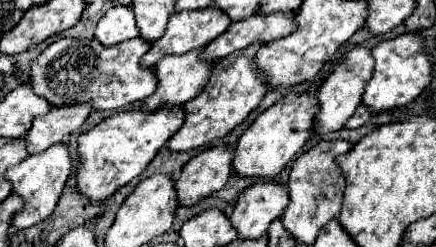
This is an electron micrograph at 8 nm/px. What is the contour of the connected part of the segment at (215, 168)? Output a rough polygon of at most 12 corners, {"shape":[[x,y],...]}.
{"shape":[[233,145],[201,151],[175,181],[185,207],[223,189]]}

